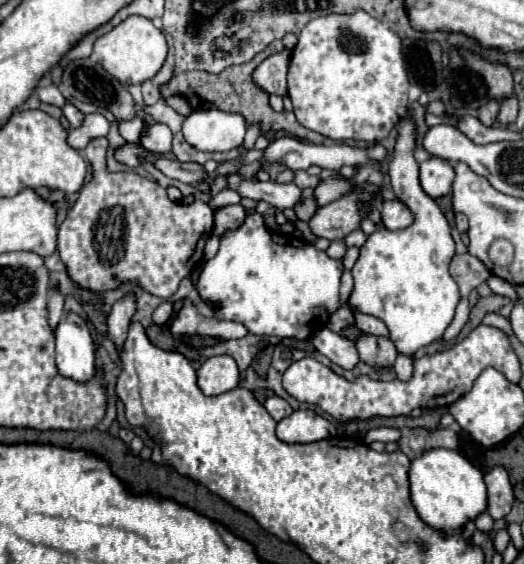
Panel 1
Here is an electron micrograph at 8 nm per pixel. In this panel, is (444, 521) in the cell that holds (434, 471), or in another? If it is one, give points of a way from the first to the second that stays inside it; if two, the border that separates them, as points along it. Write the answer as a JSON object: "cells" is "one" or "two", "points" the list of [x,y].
{"cells":"one","points":[[446,521]]}

